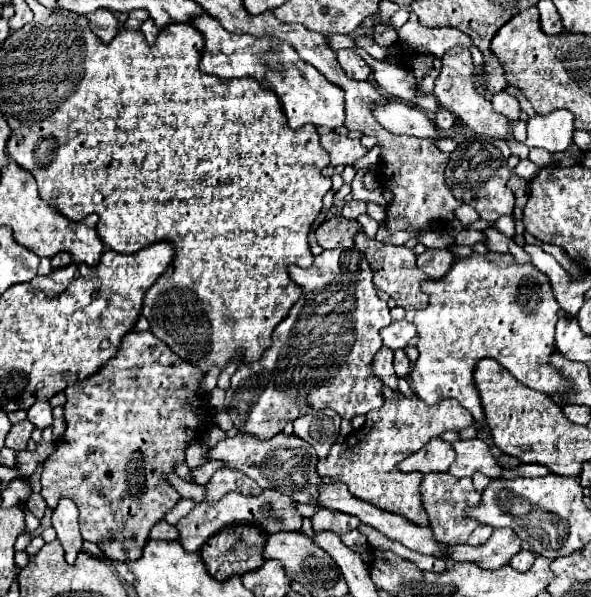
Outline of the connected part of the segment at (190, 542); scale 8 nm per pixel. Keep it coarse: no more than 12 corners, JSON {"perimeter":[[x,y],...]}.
{"perimeter":[[262,489],[196,503],[176,525],[184,551],[196,553],[230,525],[264,533],[300,531],[288,495]]}

